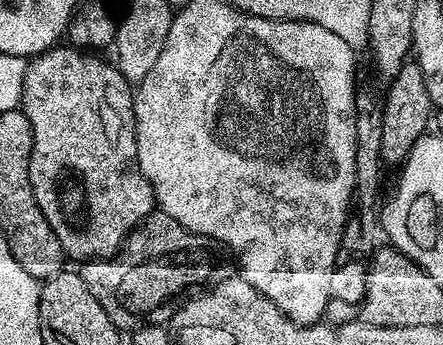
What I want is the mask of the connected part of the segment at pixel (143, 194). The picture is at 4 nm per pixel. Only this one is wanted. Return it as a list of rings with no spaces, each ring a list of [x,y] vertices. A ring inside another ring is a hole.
[[[64,43],[57,44],[29,60],[20,96],[20,108],[24,110],[26,119],[30,119],[30,131],[34,131],[30,151],[30,187],[34,191],[34,199],[38,203],[42,215],[46,215],[46,223],[50,223],[54,235],[58,235],[58,243],[62,243],[65,254],[69,258],[77,257],[77,262],[80,263],[102,257],[112,257],[118,253],[129,234],[157,208],[154,191],[150,187],[146,175],[142,175],[136,158],[136,120],[132,106],[134,93],[130,88],[130,82],[120,74],[120,70],[116,68],[115,64],[108,62],[107,65],[100,57],[103,56],[93,55],[91,52],[81,51],[79,48],[69,47]]]

